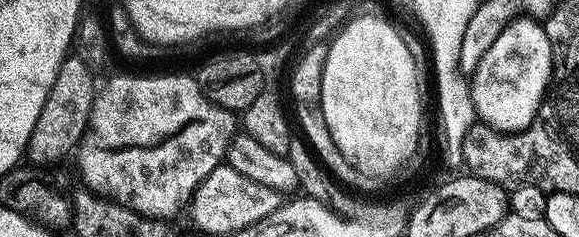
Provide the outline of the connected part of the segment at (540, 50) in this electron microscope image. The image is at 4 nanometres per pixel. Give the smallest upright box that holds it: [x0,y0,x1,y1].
[471,16,552,132]

